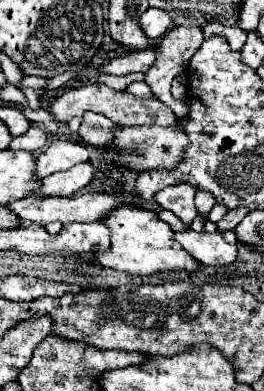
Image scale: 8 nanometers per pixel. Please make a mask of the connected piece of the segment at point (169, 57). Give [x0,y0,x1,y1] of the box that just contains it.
[143,25,203,119]

